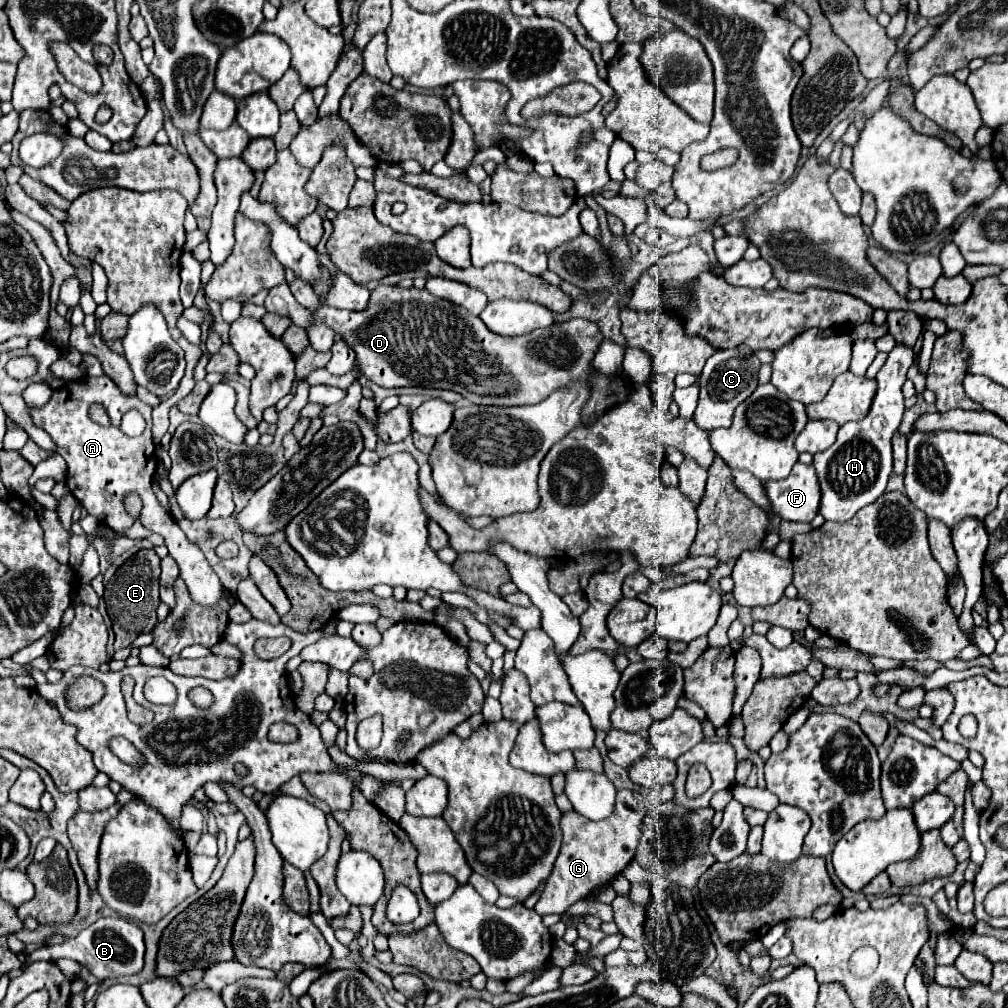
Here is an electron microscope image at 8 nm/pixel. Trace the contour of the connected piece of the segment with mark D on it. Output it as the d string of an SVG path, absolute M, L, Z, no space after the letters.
M286 282L268 292L264 308L288 316L302 328L322 322L332 328L334 334L340 334L340 338L356 352L356 366L347 374L335 376L326 368L315 370L307 378L311 387L348 388L360 374L384 388L446 388L460 392L472 404L528 406L542 402L542 398L566 388L570 382L586 382L590 398L580 412L582 426L590 426L594 418L622 406L632 394L632 382L624 374L602 374L592 366L592 358L602 344L602 334L596 322L584 318L554 322L548 328L538 328L520 338L504 338L492 334L478 316L468 314L468 310L448 300L432 296L426 288L404 290L400 286L378 286L370 294L366 310L354 312L320 306L312 312L292 298Z

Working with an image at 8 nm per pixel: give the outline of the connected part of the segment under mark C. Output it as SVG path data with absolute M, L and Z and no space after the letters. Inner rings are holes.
M738 348L718 350L714 356L710 356L700 374L700 400L698 400L698 408L694 412L696 424L702 430L728 428L732 424L734 408L756 390L758 368L760 368L760 360L754 354L750 354L750 356L740 354Z

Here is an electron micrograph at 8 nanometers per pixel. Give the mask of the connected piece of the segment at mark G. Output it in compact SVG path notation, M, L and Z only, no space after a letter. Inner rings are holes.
M620 790L616 794L616 810L606 820L594 822L576 814L574 810L562 816L562 848L554 862L554 870L546 882L546 890L536 902L538 914L562 914L570 904L584 900L590 892L606 886L626 864L634 858L640 840L640 826L646 814L642 796L632 790Z

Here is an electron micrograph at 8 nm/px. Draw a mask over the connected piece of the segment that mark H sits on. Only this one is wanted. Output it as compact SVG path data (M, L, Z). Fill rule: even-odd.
M896 344L886 364L880 368L876 382L878 392L872 404L872 412L860 422L848 422L838 430L836 442L824 450L814 454L814 468L822 488L822 502L820 514L826 520L846 522L850 520L860 508L872 504L888 484L892 474L892 436L898 430L904 414L904 398L902 398L902 384L906 380L906 372L914 362L914 350L904 344Z

